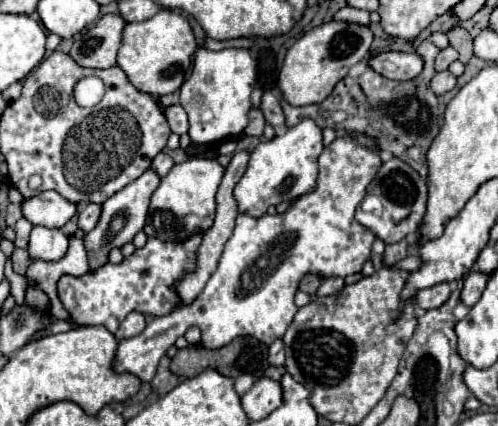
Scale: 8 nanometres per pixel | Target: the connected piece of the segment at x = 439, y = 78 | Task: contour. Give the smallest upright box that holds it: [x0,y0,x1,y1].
[430,69,456,95]

